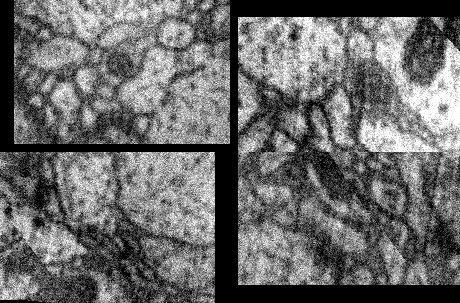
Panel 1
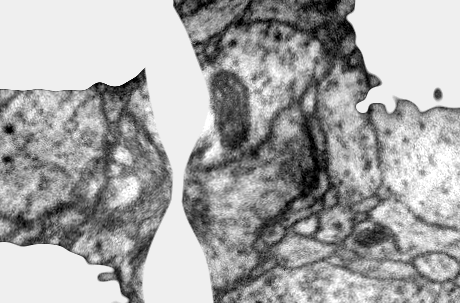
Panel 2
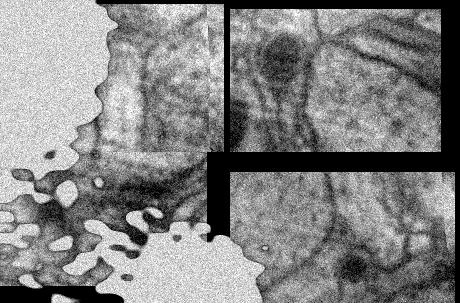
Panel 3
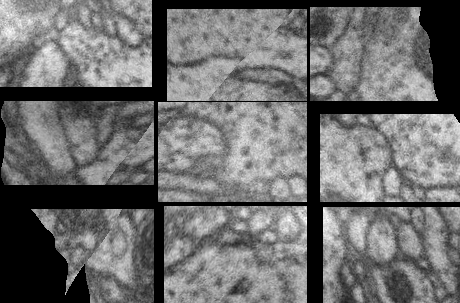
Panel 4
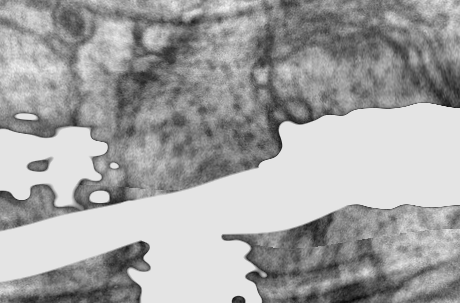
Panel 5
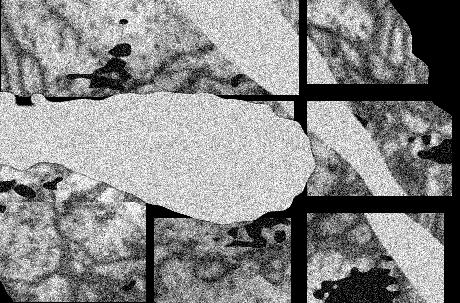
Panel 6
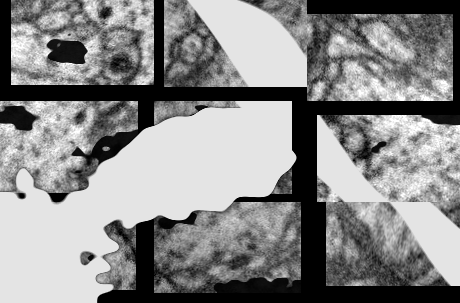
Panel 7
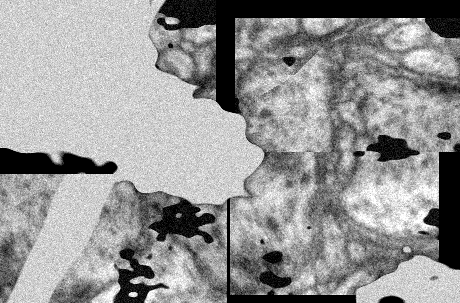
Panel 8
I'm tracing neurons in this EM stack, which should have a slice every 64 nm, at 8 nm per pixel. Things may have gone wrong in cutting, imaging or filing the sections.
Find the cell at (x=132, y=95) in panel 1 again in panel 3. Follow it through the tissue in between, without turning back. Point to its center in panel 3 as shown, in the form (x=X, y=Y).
(x=315, y=284)

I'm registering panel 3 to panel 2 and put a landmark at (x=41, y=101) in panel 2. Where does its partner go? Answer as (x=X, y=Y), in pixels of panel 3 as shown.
(x=364, y=77)

